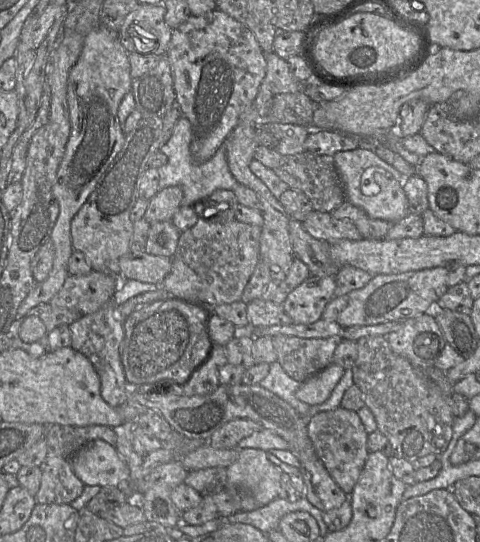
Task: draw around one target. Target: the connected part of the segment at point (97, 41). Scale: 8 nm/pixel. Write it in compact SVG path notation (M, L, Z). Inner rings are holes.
M102 26L93 29L85 37L81 54L68 75L67 101L71 129L64 156L52 184L52 192L59 207L50 236L55 249L53 267L47 278L36 284L22 301L16 319L23 317L39 304L50 303L69 276L68 263L74 251L71 243L71 221L96 188L105 169L121 150L125 135L117 112L123 97L132 91L132 81L128 53L121 45L118 33Z

